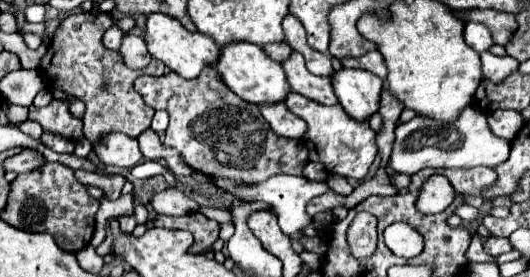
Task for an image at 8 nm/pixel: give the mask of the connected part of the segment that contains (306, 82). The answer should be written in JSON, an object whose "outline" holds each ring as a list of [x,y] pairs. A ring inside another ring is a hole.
{"outline":[[[292,52],[292,56],[282,64],[288,82],[292,86],[292,92],[298,92],[318,104],[324,106],[334,106],[338,104],[338,98],[334,96],[330,78],[322,78],[322,76],[314,76],[308,72],[308,68],[304,66],[304,56],[298,52]]]}

